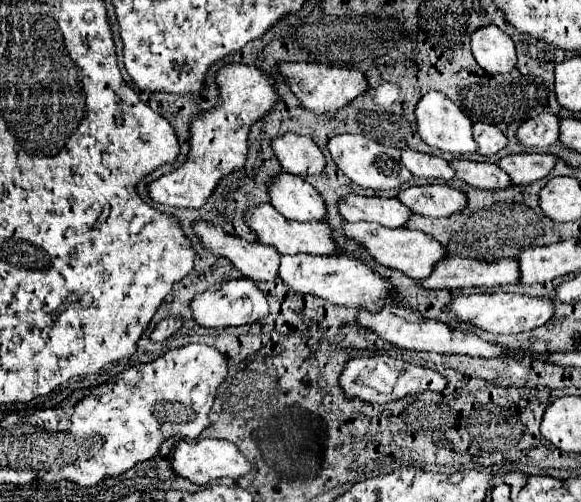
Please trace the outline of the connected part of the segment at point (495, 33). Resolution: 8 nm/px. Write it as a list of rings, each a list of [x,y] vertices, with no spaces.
[[[483,26],[471,34],[471,50],[477,64],[489,74],[507,74],[517,64],[513,40],[497,26]]]

